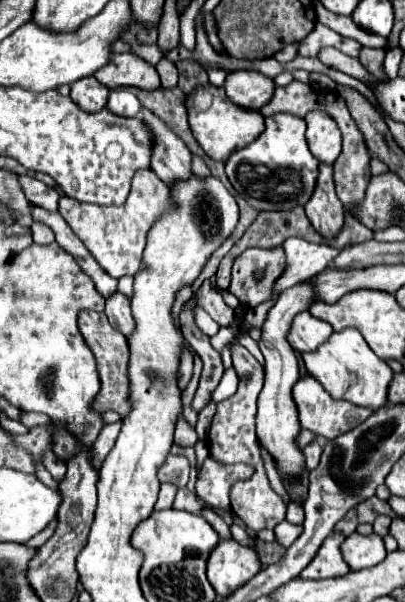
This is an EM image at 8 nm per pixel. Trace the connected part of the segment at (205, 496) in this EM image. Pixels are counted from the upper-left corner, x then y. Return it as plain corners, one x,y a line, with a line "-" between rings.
211,457
205,459
201,475
197,479
197,495
213,507
229,507
229,489
233,481
251,477
251,465
237,463
237,465
221,465
215,463

